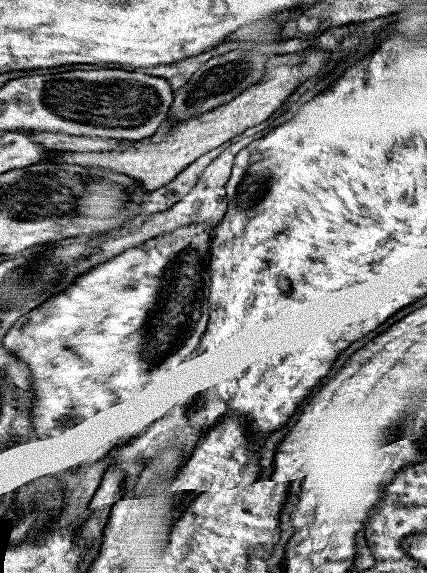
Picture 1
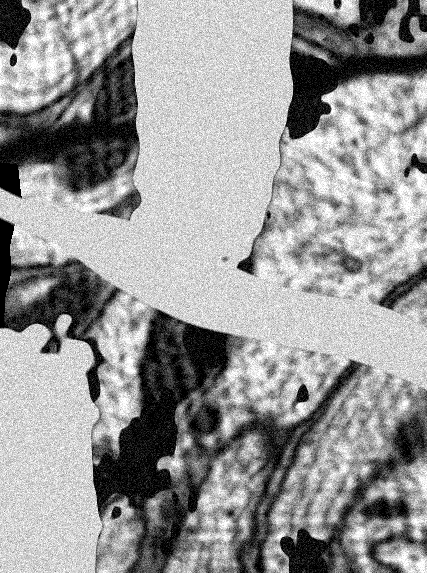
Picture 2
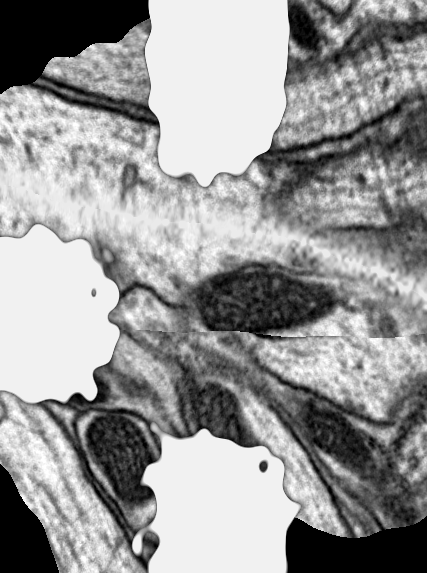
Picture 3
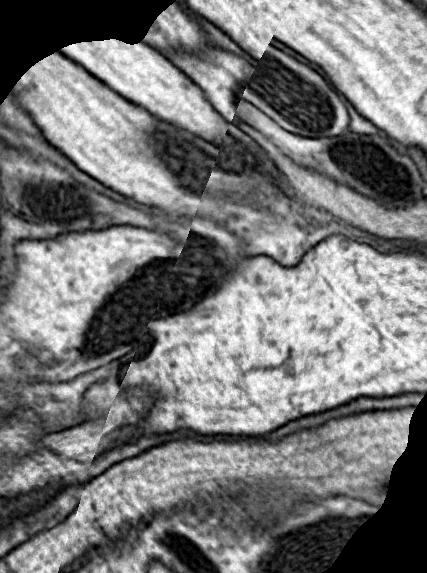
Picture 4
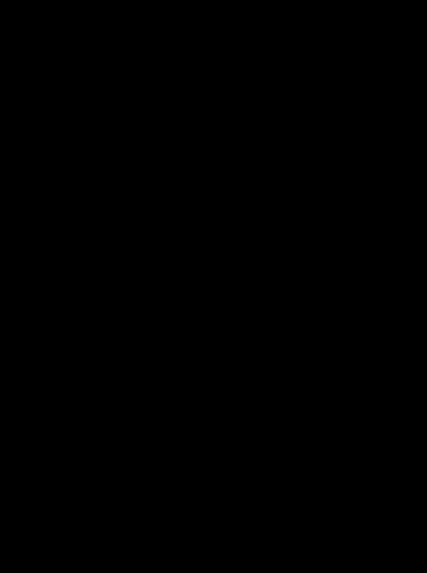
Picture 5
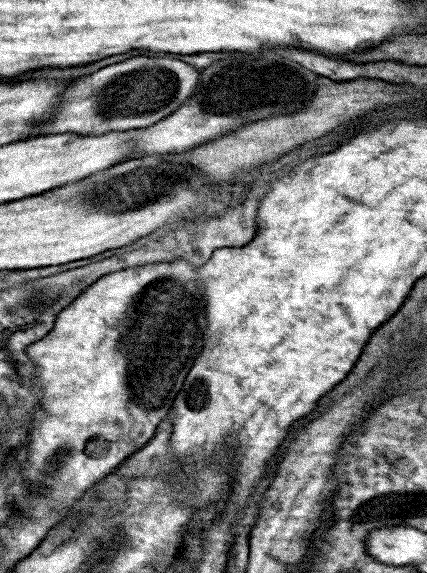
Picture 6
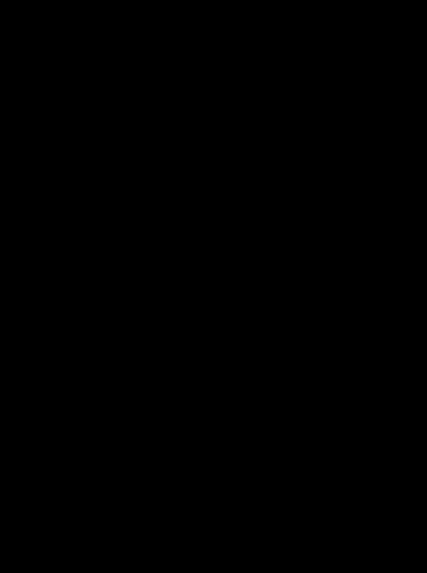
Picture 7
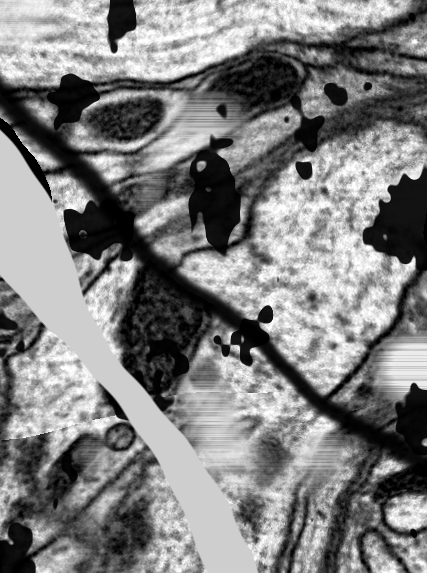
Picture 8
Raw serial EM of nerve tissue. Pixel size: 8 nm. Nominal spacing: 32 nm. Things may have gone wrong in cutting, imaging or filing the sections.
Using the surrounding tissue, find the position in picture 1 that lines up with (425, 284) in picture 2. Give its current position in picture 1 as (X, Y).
(381, 340)

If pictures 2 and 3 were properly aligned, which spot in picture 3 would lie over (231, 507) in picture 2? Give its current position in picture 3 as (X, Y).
(354, 181)

